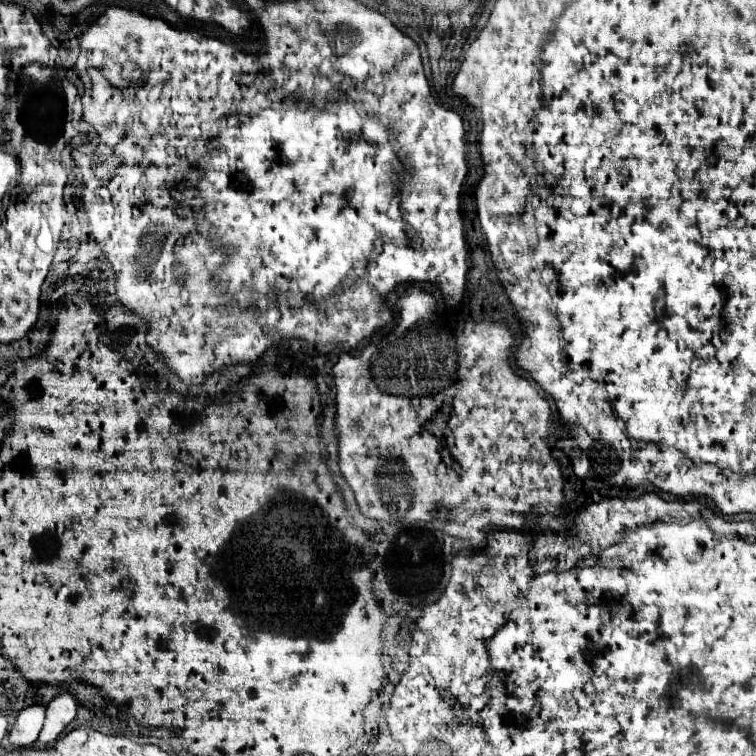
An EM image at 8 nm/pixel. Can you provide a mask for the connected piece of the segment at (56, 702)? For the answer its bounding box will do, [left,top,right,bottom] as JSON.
[38,691,78,745]

